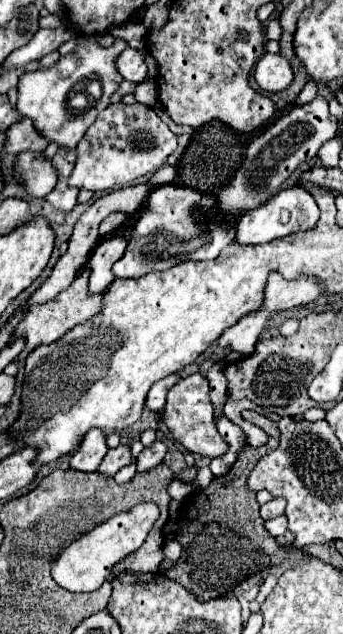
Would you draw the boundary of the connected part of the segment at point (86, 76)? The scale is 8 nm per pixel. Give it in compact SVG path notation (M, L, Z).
M93 35L79 37L77 47L55 65L39 67L37 71L27 71L19 77L17 111L31 117L39 133L47 139L61 147L75 147L95 123L97 113L111 103L111 95L123 81L115 67L115 59L125 47L127 43L123 39L115 39L111 47L101 47Z

